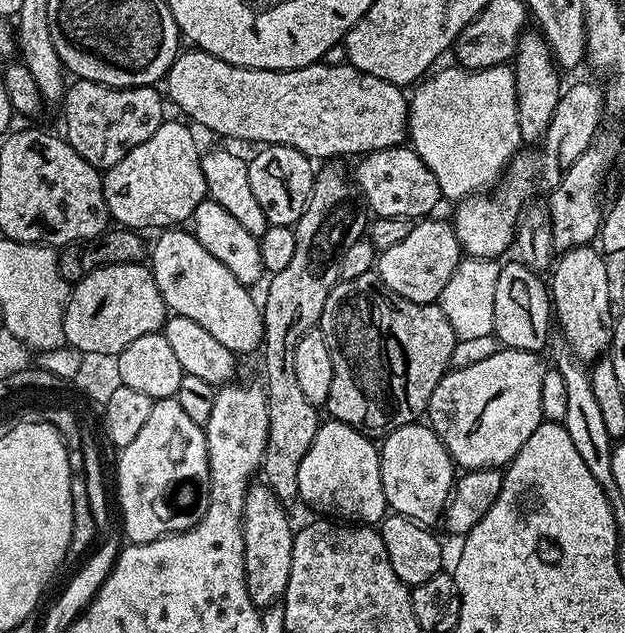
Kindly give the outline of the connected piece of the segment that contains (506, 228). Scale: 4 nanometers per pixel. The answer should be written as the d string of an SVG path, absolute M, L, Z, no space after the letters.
M577 81L570 89L568 86L562 92L551 127L547 127L547 135L540 146L518 151L491 192L474 193L472 197L463 197L456 202L457 210L451 216L451 224L462 250L470 257L497 259L500 253L511 249L521 214L536 198L533 196L537 188L541 184L552 187L559 183L563 170L571 167L571 163L575 163L575 159L579 159L579 155L583 155L583 151L593 144L602 128L601 117L605 116L605 95L600 84Z

